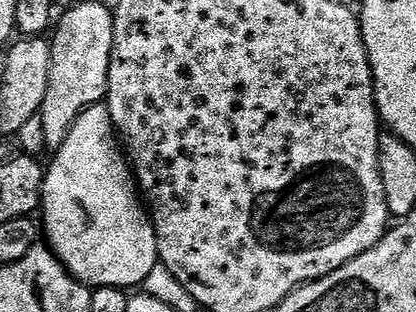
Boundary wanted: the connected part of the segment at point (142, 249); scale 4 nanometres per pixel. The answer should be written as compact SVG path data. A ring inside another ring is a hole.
M106 102L95 103L79 114L77 121L69 129L69 137L65 137L54 155L55 160L51 167L49 163L45 171L41 200L41 227L45 232L46 246L67 266L67 272L72 277L92 289L138 288L145 277L149 277L149 272L160 263L155 224L141 198L133 168L121 150L121 140L111 123Z

